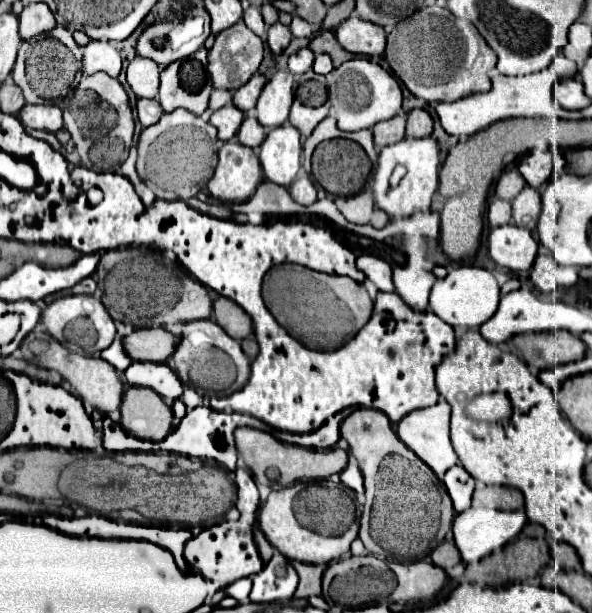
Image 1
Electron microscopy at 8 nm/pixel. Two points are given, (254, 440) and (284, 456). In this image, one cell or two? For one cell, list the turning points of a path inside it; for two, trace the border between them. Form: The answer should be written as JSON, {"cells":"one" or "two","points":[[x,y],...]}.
{"cells":"one","points":[[267,454]]}

